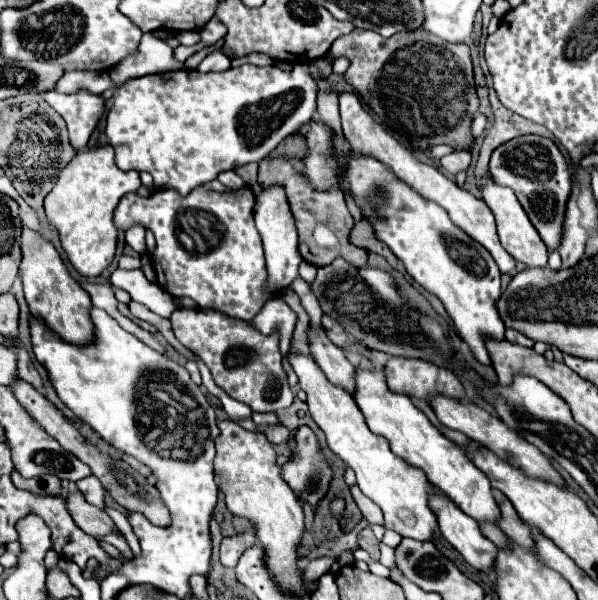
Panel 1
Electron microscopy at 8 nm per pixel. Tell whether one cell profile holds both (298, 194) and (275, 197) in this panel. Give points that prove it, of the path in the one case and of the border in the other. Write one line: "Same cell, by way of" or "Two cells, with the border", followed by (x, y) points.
Two cells, with the border (263, 189), (276, 184), (285, 187), (298, 230), (298, 249), (303, 260)

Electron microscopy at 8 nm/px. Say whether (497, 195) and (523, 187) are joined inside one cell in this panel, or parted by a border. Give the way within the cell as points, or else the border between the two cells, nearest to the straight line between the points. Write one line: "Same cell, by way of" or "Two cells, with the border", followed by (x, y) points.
Two cells, with the border (488, 175), (493, 179), (493, 182), (511, 188), (515, 196), (517, 196), (519, 204), (523, 206), (527, 216), (529, 216), (530, 223), (534, 226)

